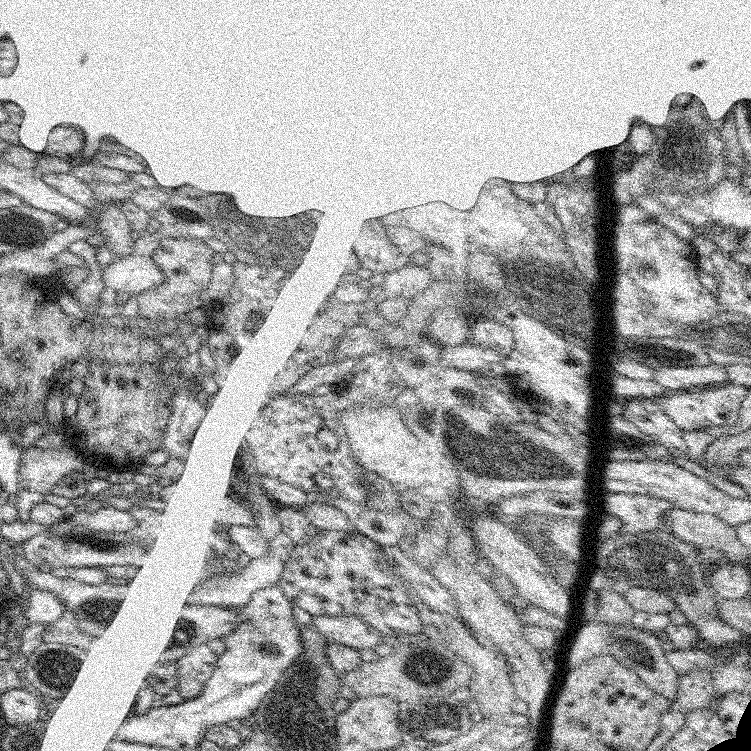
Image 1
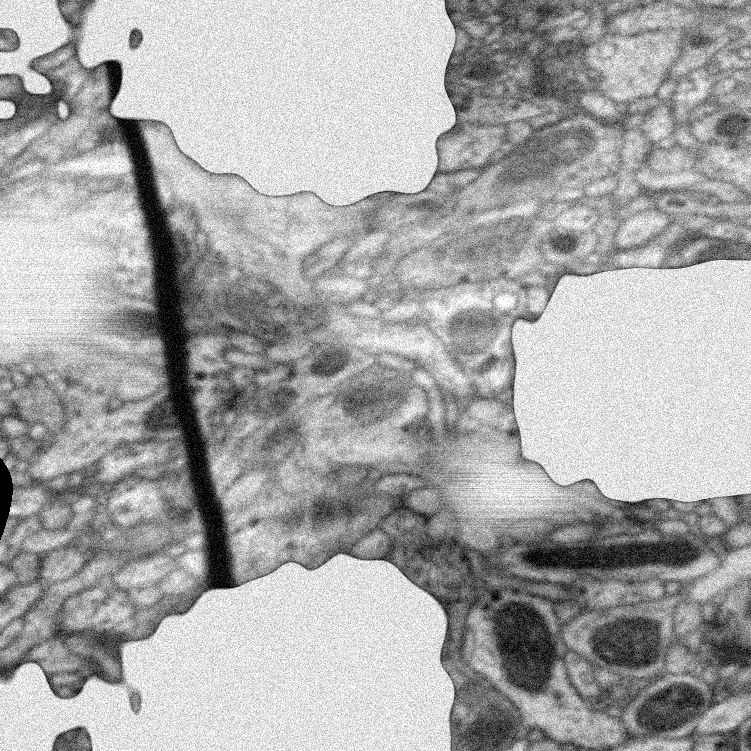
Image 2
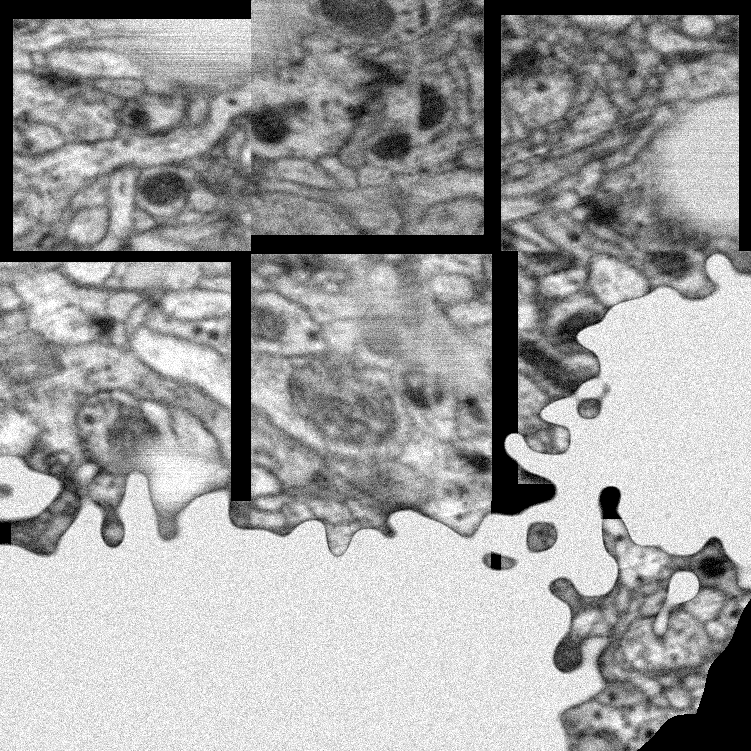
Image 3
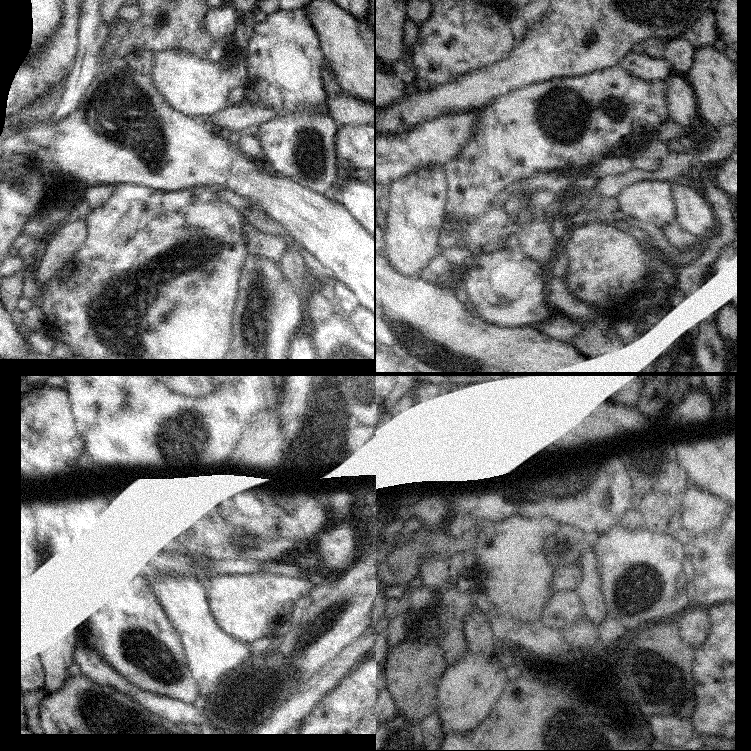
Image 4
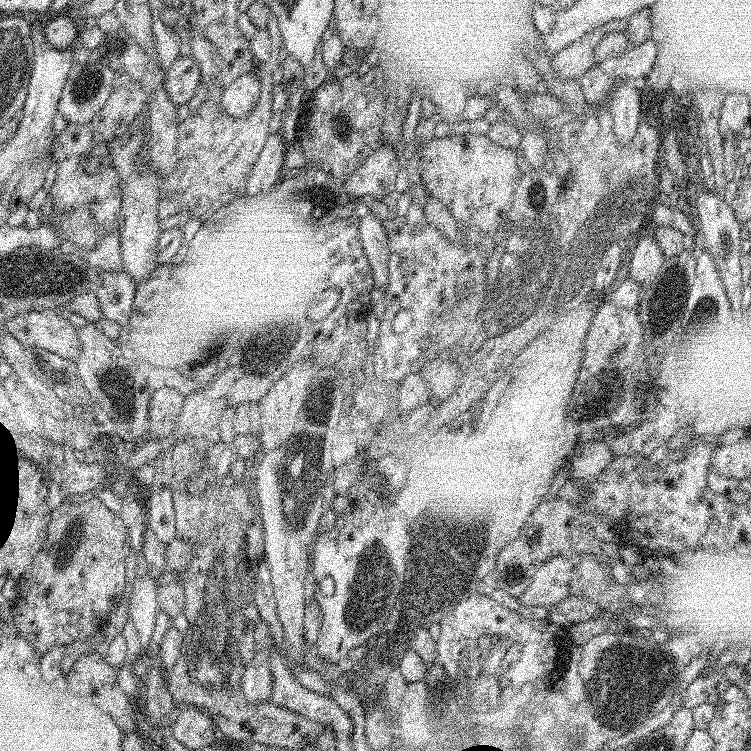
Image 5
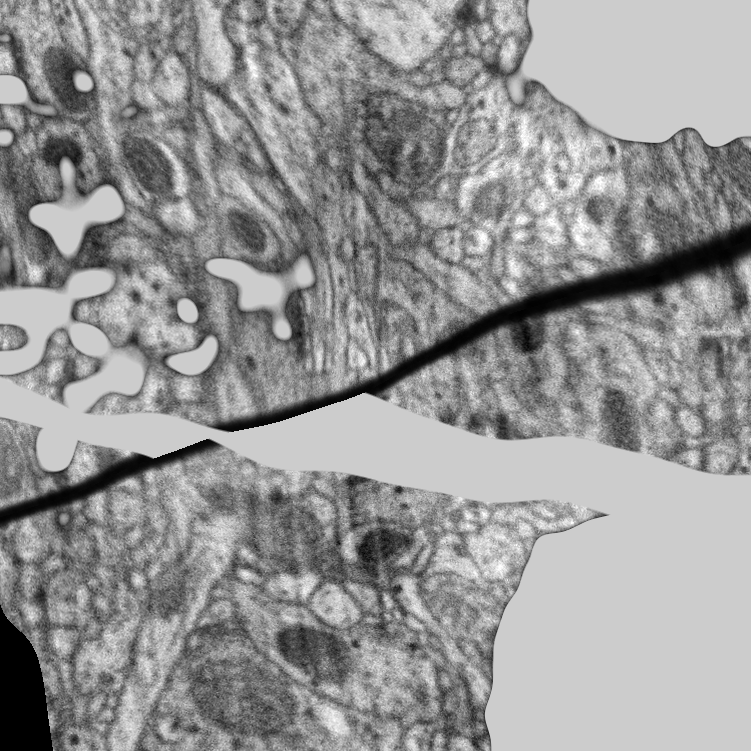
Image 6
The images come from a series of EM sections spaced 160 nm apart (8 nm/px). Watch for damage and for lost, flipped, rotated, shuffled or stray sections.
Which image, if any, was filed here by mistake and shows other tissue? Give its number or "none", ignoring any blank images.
4

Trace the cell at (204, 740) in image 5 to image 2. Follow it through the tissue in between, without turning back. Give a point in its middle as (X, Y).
(59, 564)

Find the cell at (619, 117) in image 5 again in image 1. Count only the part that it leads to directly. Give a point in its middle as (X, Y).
(54, 142)

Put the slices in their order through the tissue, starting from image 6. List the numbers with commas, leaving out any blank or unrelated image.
6, 3, 2, 1, 5

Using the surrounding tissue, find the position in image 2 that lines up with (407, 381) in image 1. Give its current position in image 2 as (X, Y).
(337, 381)

